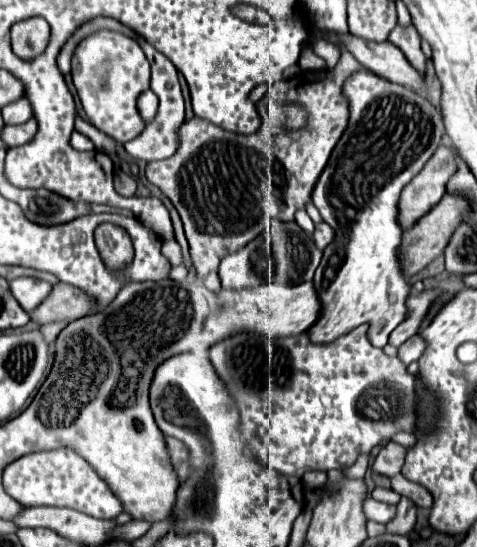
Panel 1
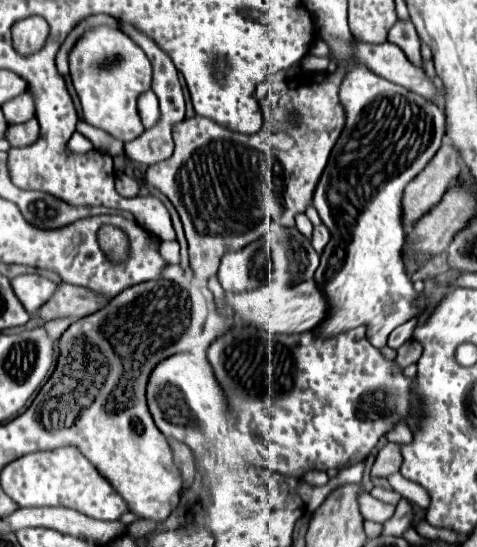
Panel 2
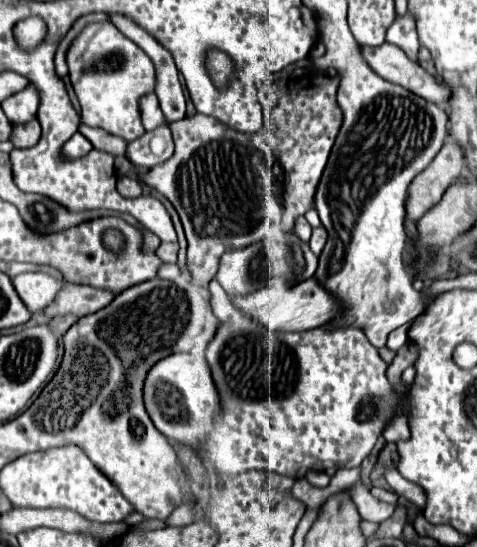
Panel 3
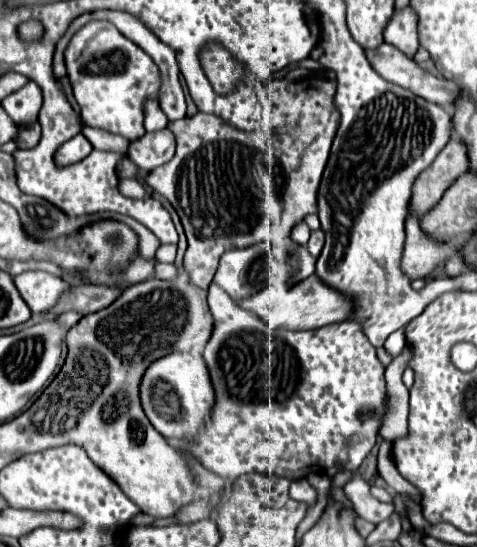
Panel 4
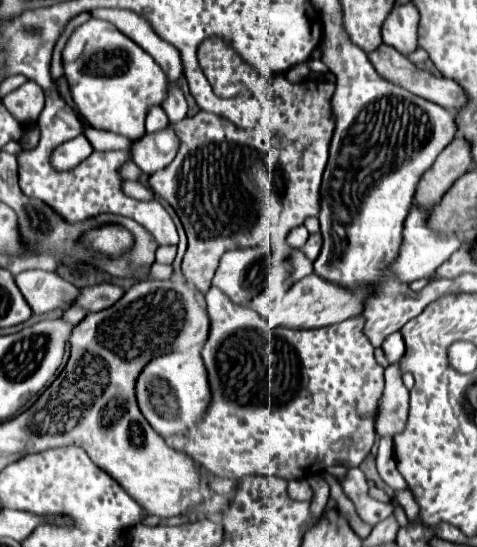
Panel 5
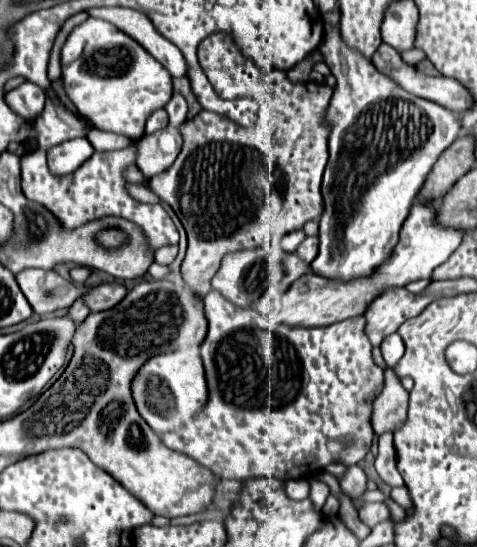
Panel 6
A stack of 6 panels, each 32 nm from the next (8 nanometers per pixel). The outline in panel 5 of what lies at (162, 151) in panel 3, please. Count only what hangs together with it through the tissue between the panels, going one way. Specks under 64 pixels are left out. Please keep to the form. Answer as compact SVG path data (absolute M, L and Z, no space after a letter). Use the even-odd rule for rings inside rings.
M170 124L160 132L144 134L140 140L132 142L132 160L146 176L152 176L154 172L166 168L172 158L176 158L178 146L180 138Z

